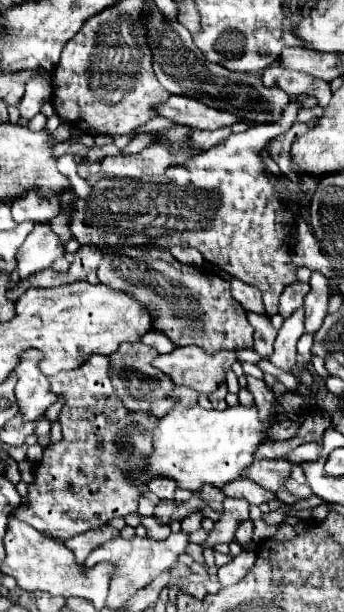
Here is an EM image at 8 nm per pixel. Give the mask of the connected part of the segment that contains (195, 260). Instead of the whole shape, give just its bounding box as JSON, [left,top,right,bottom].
[170,246,204,267]

